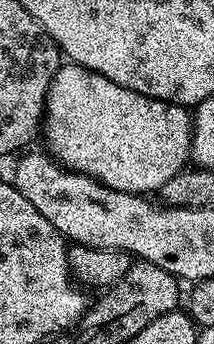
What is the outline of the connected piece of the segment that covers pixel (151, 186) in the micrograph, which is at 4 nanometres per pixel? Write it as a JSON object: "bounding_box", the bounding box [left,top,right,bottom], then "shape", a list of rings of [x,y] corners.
{"bounding_box":[42,64,192,194],"shape":[[[61,64],[50,83],[44,112],[42,137],[48,140],[47,152],[65,169],[84,173],[114,191],[155,194],[166,179],[184,172],[192,155],[192,113],[185,106],[130,91],[81,65]]]}

